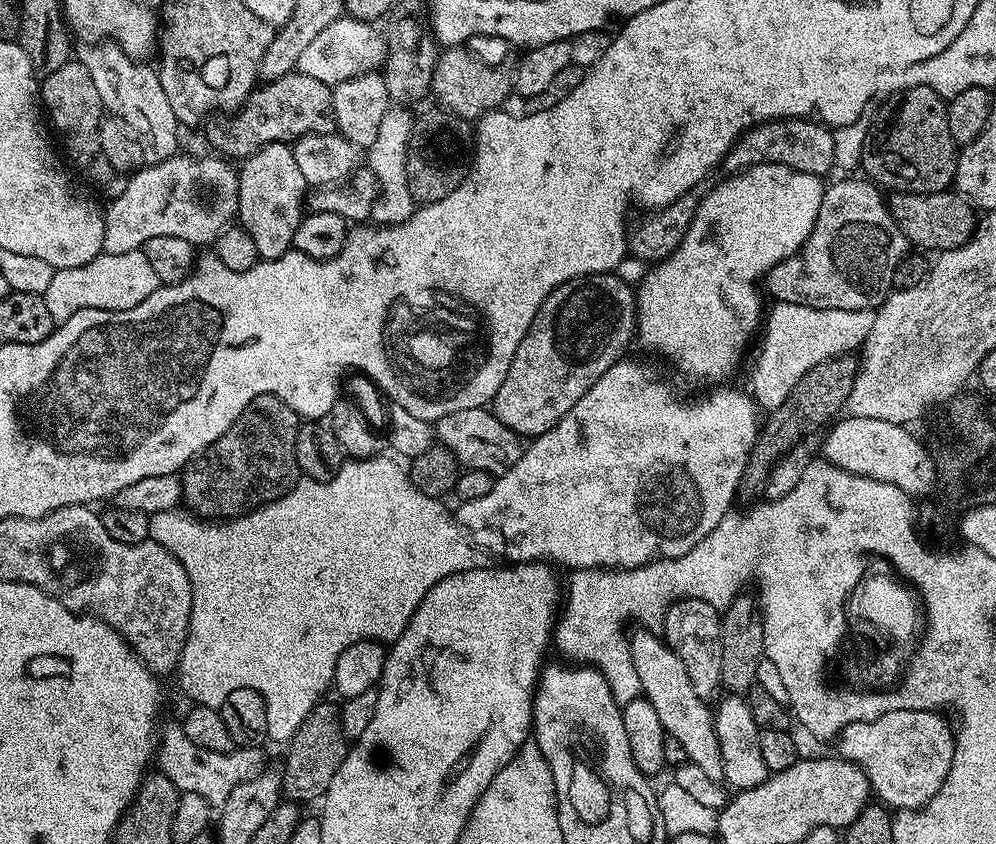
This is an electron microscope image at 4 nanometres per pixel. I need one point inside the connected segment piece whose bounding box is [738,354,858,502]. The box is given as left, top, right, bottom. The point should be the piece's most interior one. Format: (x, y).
(821, 393)

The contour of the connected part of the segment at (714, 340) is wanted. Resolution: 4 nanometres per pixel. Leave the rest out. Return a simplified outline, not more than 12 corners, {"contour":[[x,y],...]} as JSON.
{"contour":[[752,164],[636,293],[635,343],[724,382],[821,177]]}

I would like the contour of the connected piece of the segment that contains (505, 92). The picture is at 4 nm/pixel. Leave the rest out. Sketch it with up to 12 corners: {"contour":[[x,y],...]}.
{"contour":[[464,46],[436,57],[431,95],[475,122],[514,92]]}

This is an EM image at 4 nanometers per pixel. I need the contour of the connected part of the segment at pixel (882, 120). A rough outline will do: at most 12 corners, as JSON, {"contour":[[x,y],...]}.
{"contour":[[900,90],[871,121],[859,167],[888,190],[949,191],[946,100]]}

